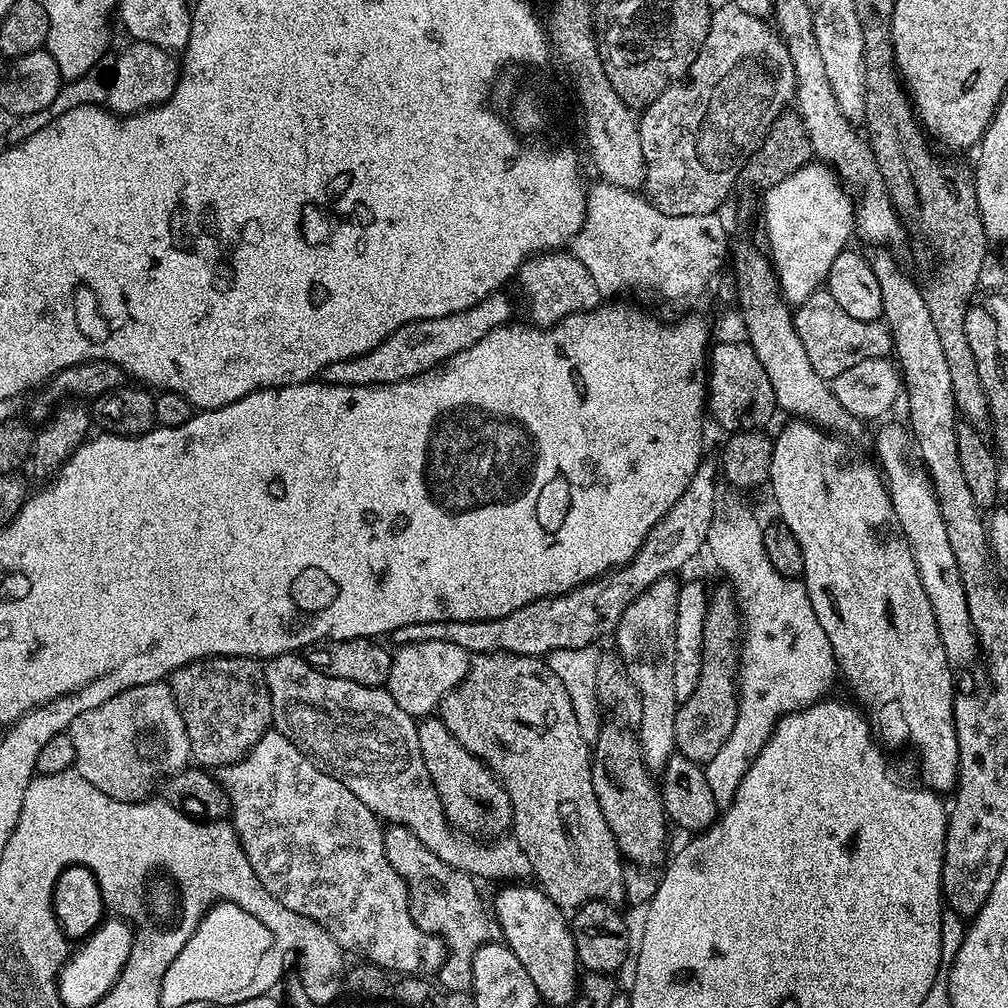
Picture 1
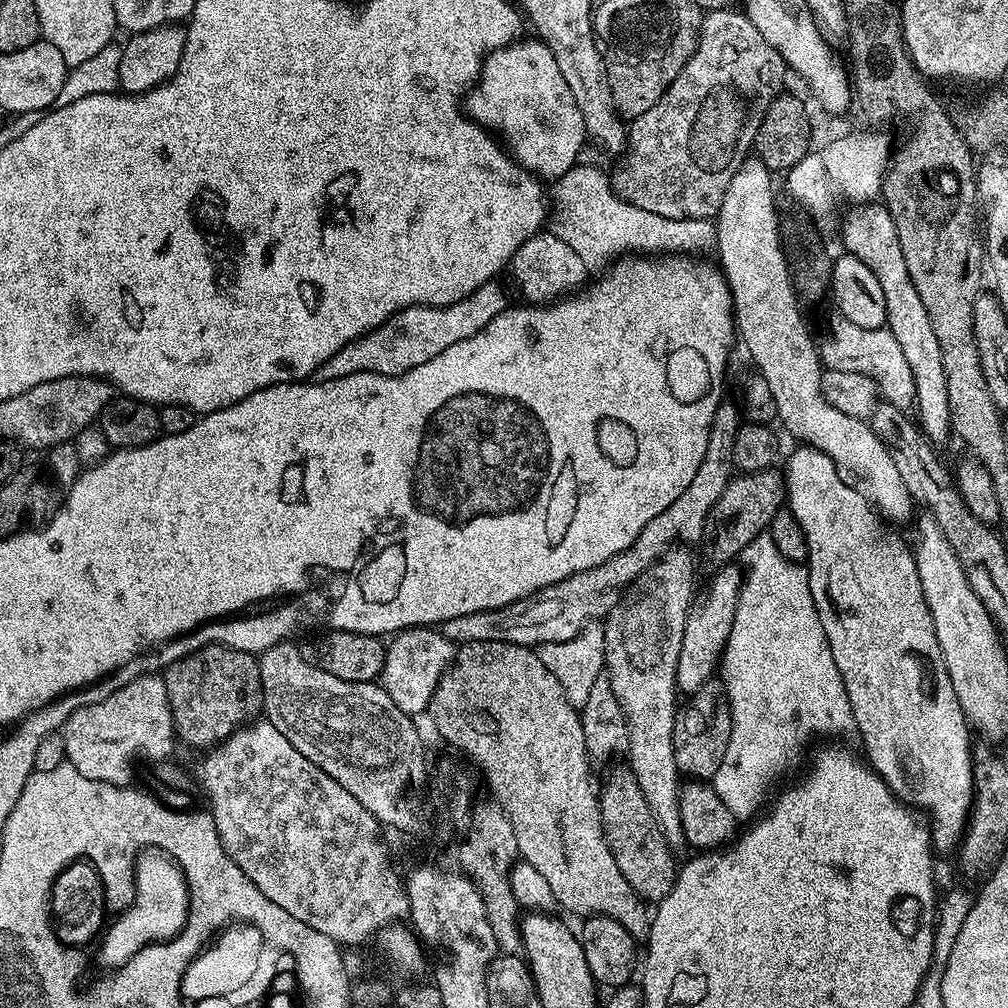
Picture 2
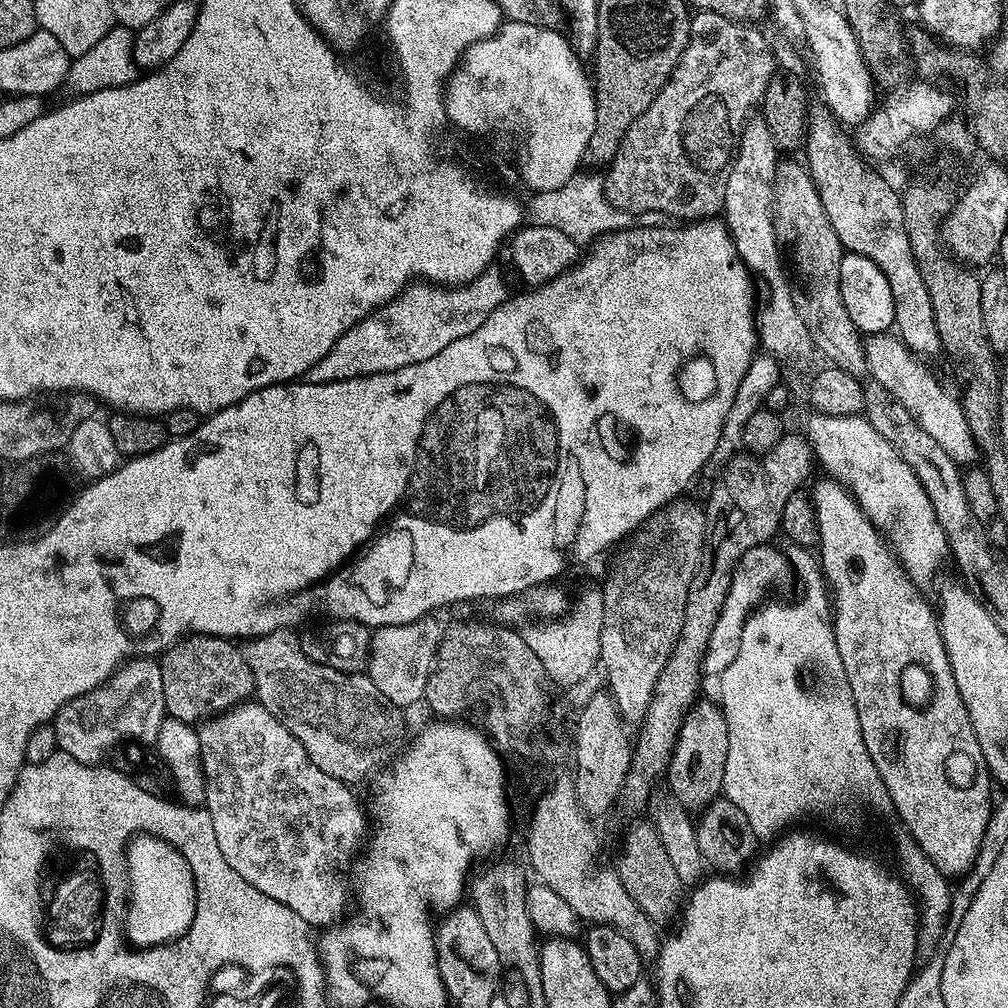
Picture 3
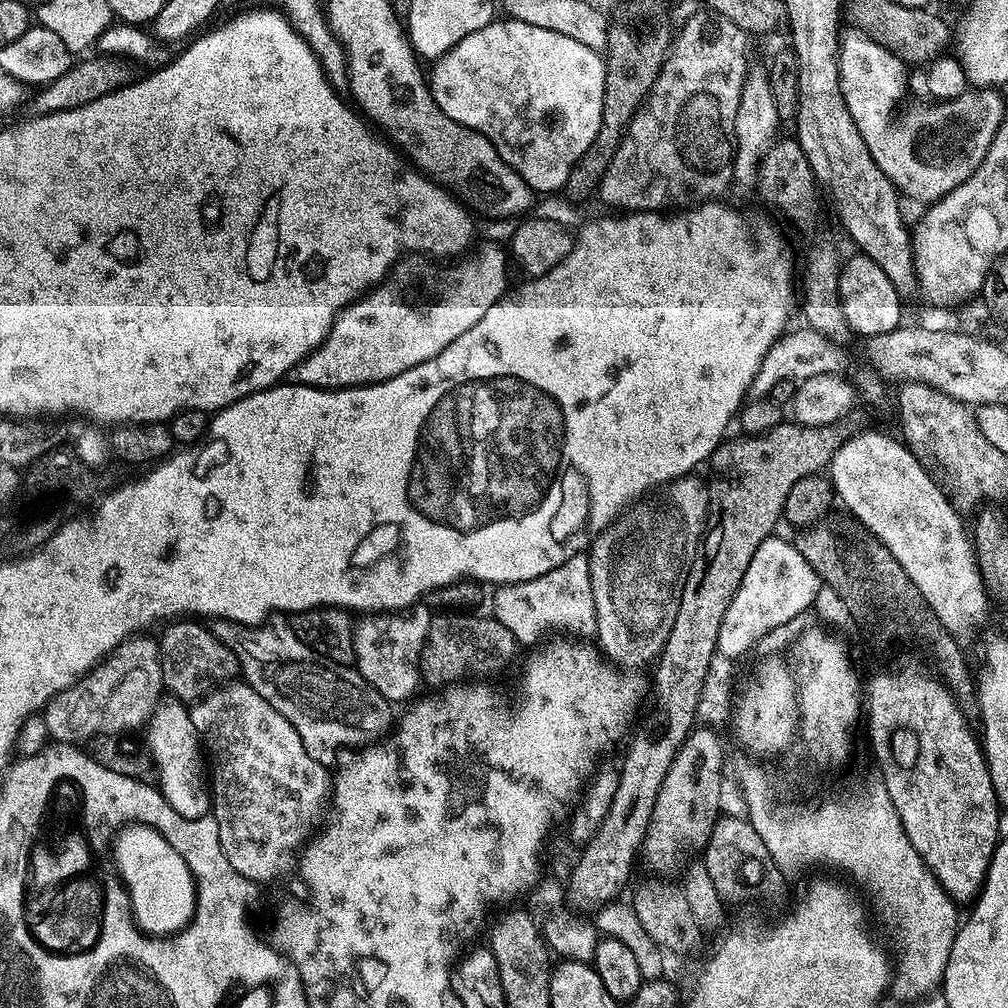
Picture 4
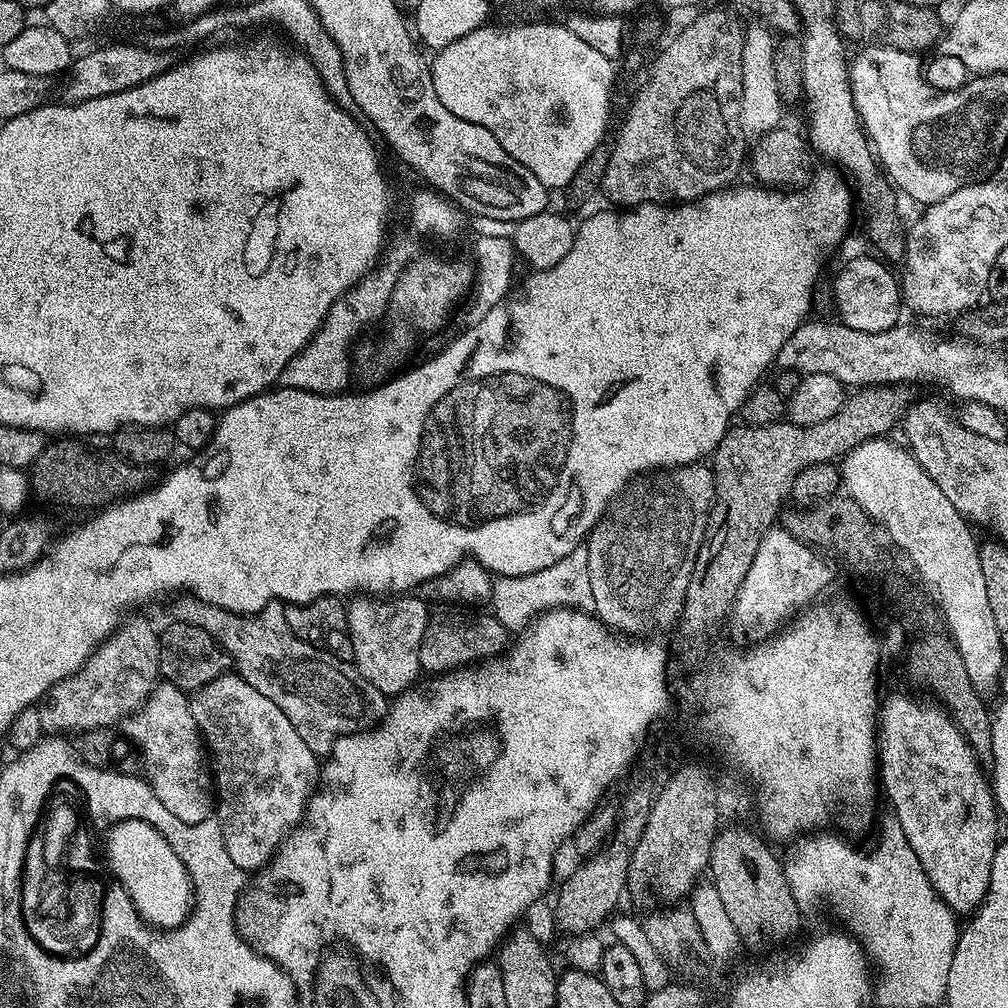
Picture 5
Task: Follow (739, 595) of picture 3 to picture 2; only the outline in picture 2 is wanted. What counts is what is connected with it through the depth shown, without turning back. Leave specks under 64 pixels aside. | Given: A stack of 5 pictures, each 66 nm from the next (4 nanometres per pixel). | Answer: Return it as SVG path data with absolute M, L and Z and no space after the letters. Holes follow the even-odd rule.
M735 564L723 565L702 603L699 602L689 611L686 627L683 630L682 649L676 667L677 689L686 696L697 692L713 676L717 658L723 653L733 626L734 610L737 608L737 596L740 593L743 571ZM699 604L699 605L698 605ZM716 657L716 662L714 658Z

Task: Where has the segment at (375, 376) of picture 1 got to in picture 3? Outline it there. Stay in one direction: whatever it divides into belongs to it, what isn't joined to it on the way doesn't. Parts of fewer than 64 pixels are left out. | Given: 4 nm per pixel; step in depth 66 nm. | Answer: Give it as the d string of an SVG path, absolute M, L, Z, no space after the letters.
M487 268L478 278L466 286L429 286L424 282L413 282L403 288L396 299L371 312L334 342L334 346L309 370L306 380L310 384L325 384L349 380L359 376L373 376L393 372L414 362L426 362L434 354L446 350L450 342L474 334L498 306L502 306L510 295L508 284L498 270Z

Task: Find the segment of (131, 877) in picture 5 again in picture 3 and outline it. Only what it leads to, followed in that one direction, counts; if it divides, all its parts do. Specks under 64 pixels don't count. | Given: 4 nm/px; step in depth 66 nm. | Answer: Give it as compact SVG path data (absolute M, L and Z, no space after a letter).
M135 835L127 850L129 905L125 911L125 939L135 947L171 943L192 925L196 913L196 887L189 864L165 840Z

